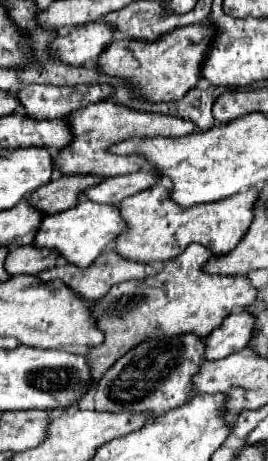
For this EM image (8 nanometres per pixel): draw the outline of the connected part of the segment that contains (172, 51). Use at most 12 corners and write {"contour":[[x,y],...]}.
{"contour":[[176,28],[156,42],[112,38],[106,76],[148,102],[180,100],[200,80],[214,32]]}

